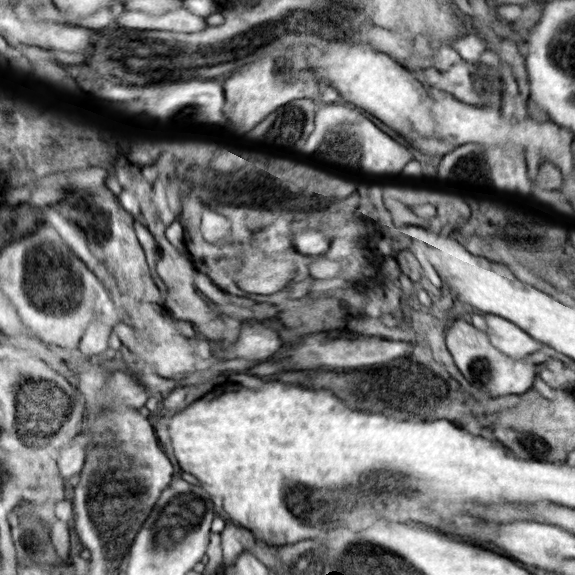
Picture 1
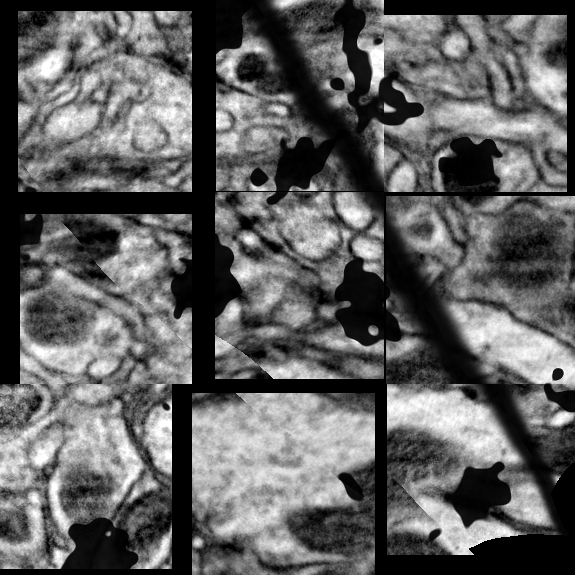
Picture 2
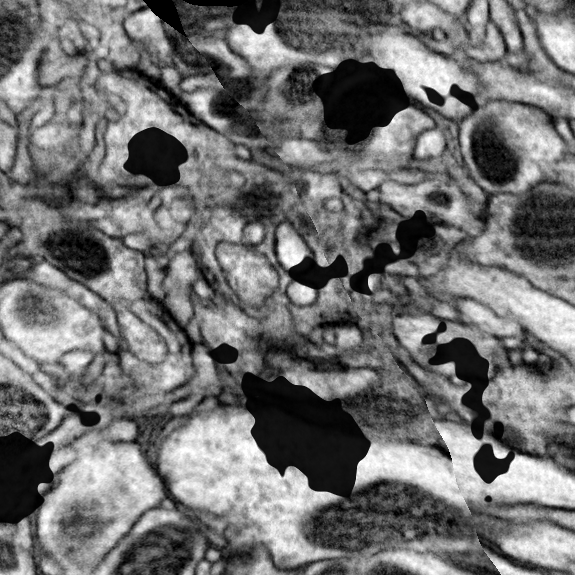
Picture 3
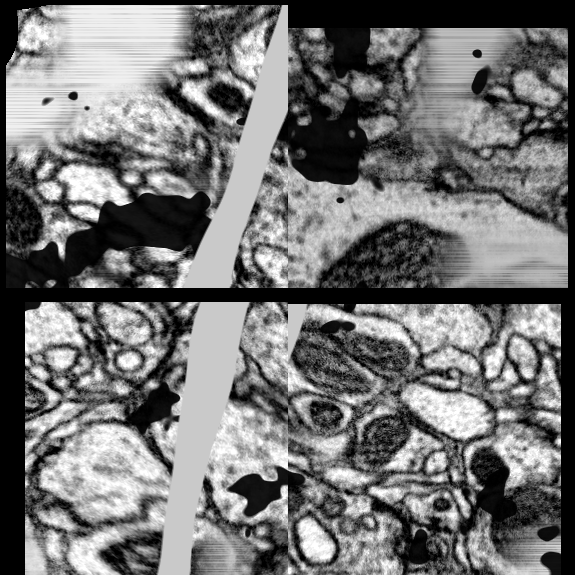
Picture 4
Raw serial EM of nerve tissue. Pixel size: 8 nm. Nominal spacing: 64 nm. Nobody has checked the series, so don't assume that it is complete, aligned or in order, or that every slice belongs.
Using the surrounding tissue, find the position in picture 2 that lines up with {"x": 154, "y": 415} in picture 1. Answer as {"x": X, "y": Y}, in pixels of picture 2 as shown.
{"x": 130, "y": 408}

